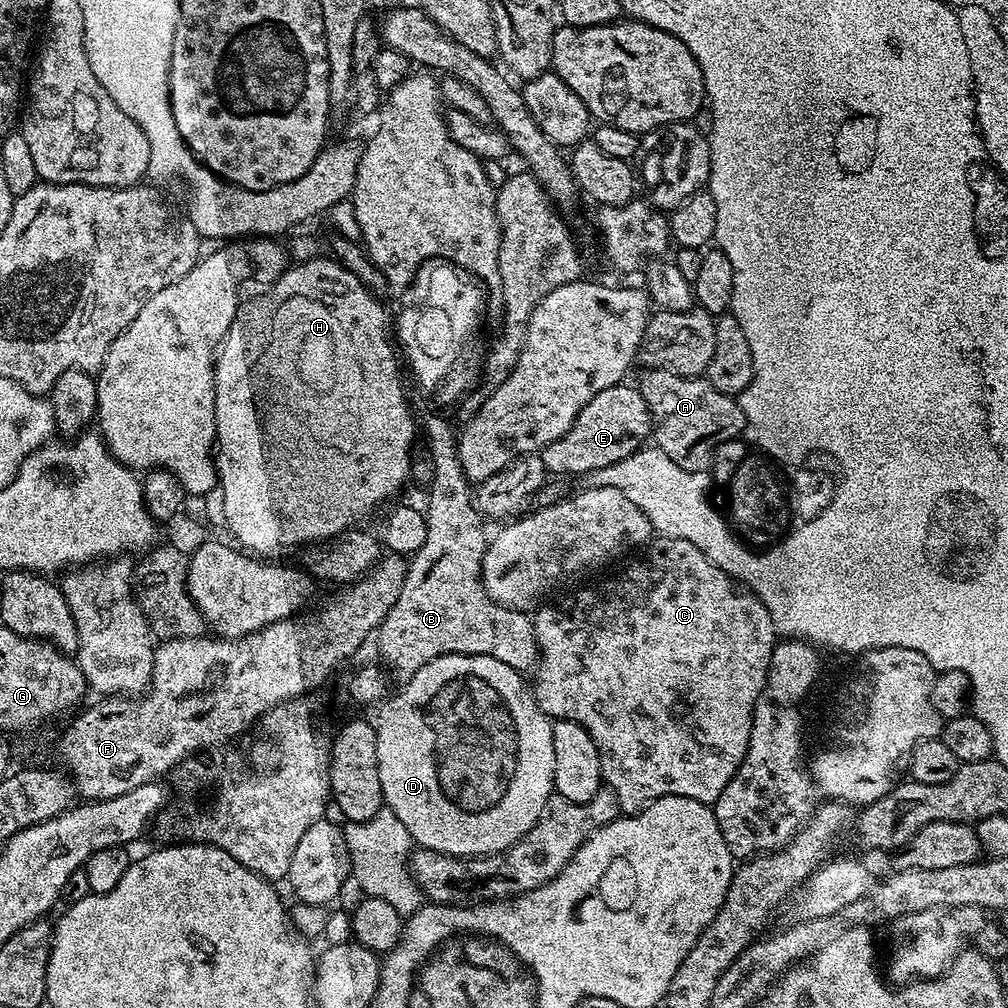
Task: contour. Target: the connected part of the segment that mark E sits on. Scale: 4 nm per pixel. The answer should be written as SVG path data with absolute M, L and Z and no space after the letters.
M627 383L615 384L613 388L607 388L596 392L582 406L578 418L560 438L550 442L539 453L540 461L544 464L545 473L556 476L580 476L583 477L589 472L610 466L630 454L640 451L642 445L649 439L652 430L652 416L648 413L644 399L637 387L627 388Z

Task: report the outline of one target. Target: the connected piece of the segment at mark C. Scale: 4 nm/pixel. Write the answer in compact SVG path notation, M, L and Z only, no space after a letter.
M660 534L651 543L652 568L660 568L660 584L664 584L664 588L660 588L660 592L648 592L648 604L652 604L652 608L648 608L648 612L636 612L636 620L632 620L628 636L592 636L592 640L588 640L588 636L564 636L564 616L556 616L556 612L534 612L532 621L538 649L538 663L534 668L536 705L552 720L578 722L578 726L582 726L590 738L594 738L600 755L603 783L614 790L620 811L624 814L635 814L664 796L689 796L691 800L715 805L730 778L734 778L748 749L754 706L764 689L772 652L778 643L778 633L766 606L751 592L741 590L737 581L726 575L717 564L710 562L710 558L706 558L706 554L702 554L694 542L686 542L686 538L681 536Z

